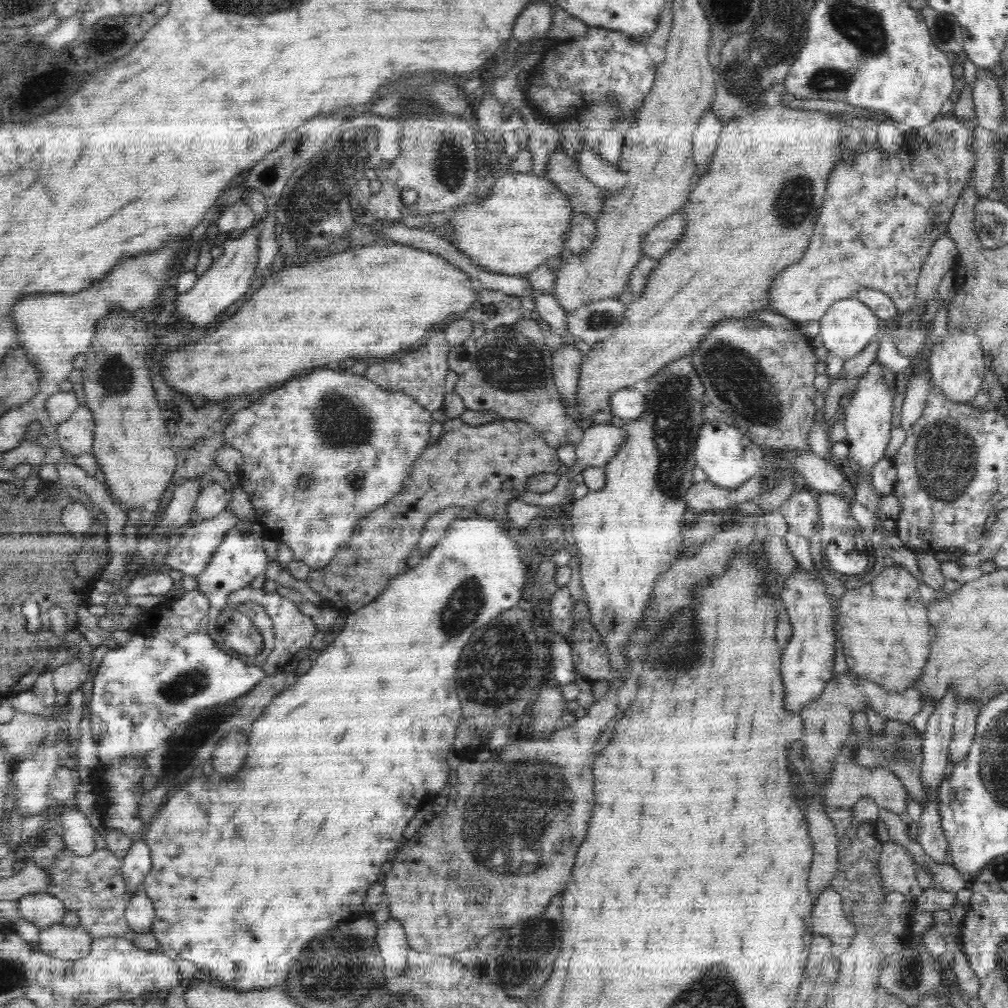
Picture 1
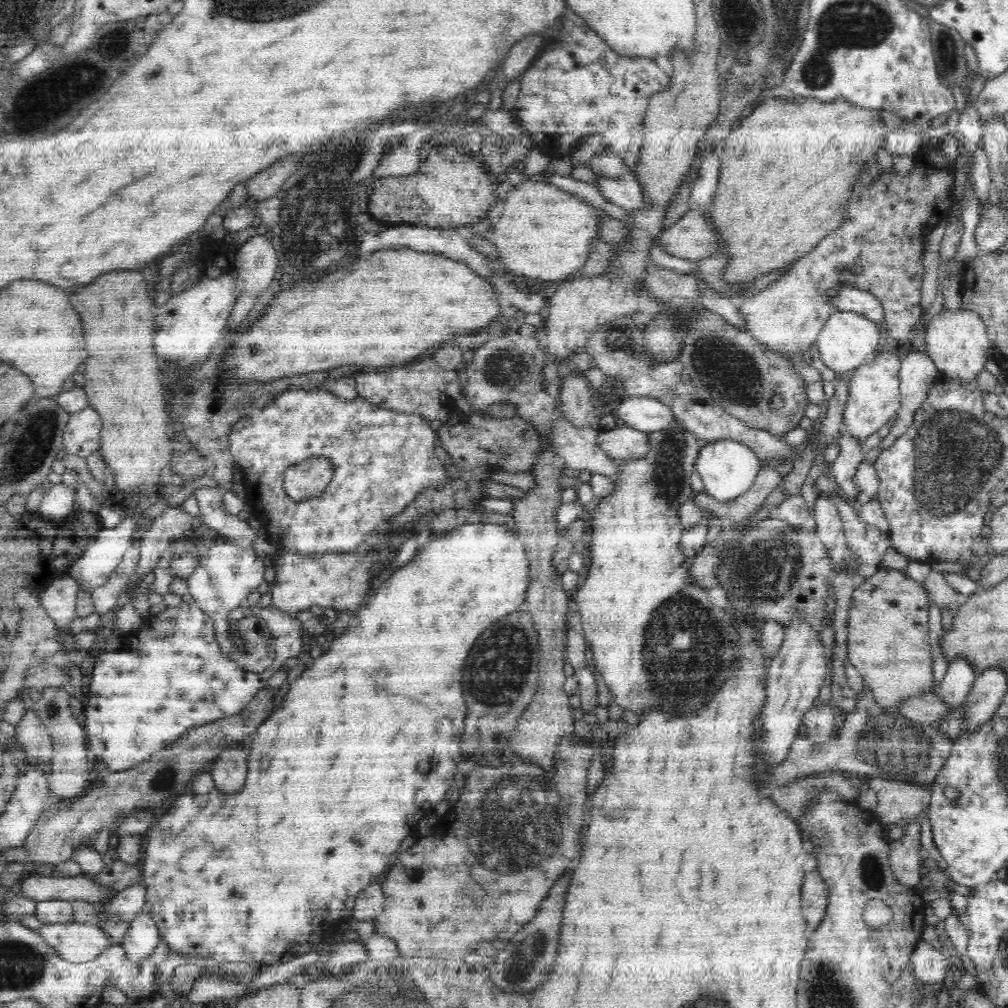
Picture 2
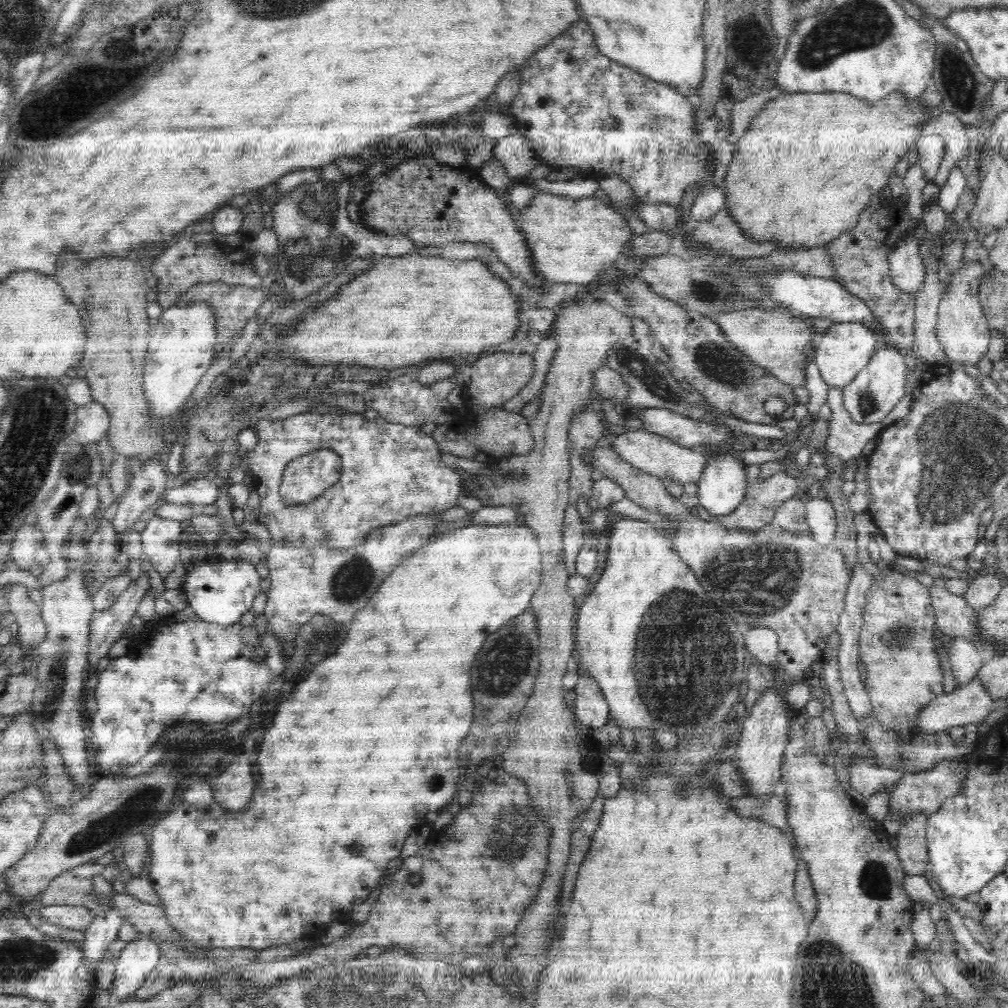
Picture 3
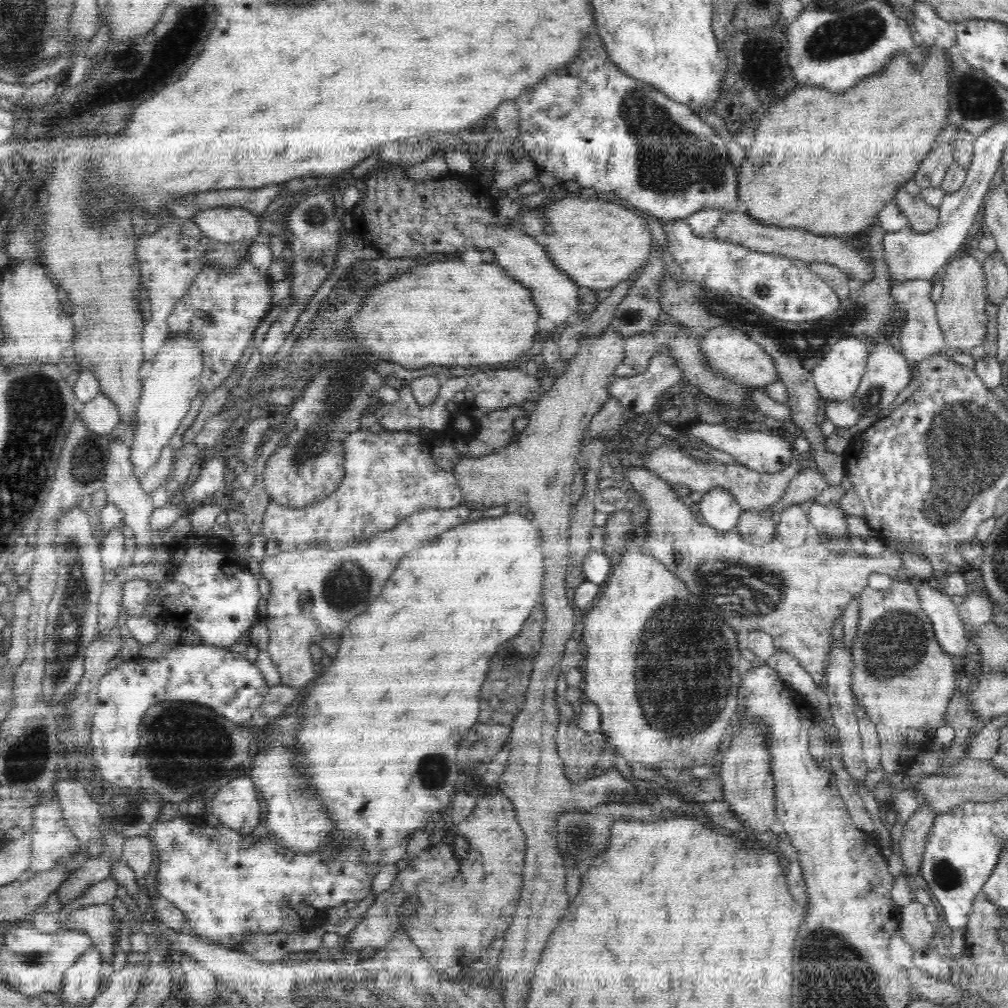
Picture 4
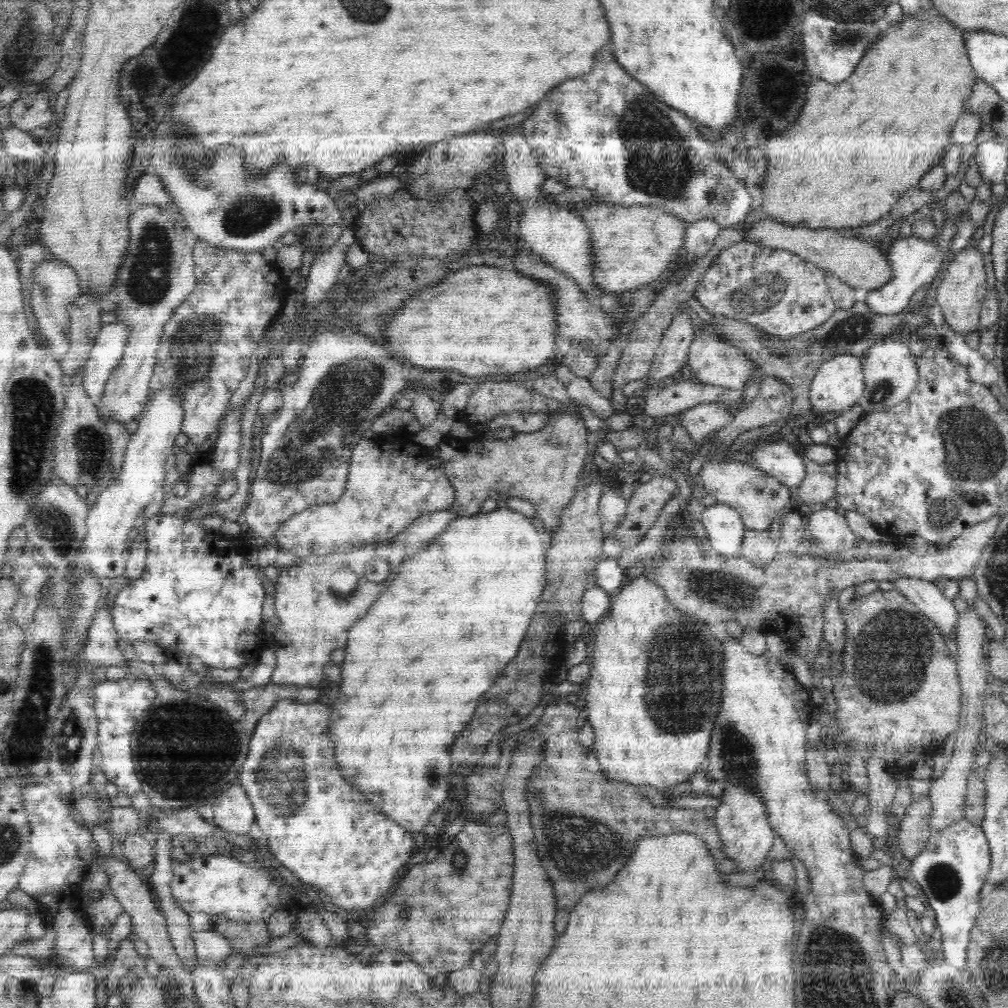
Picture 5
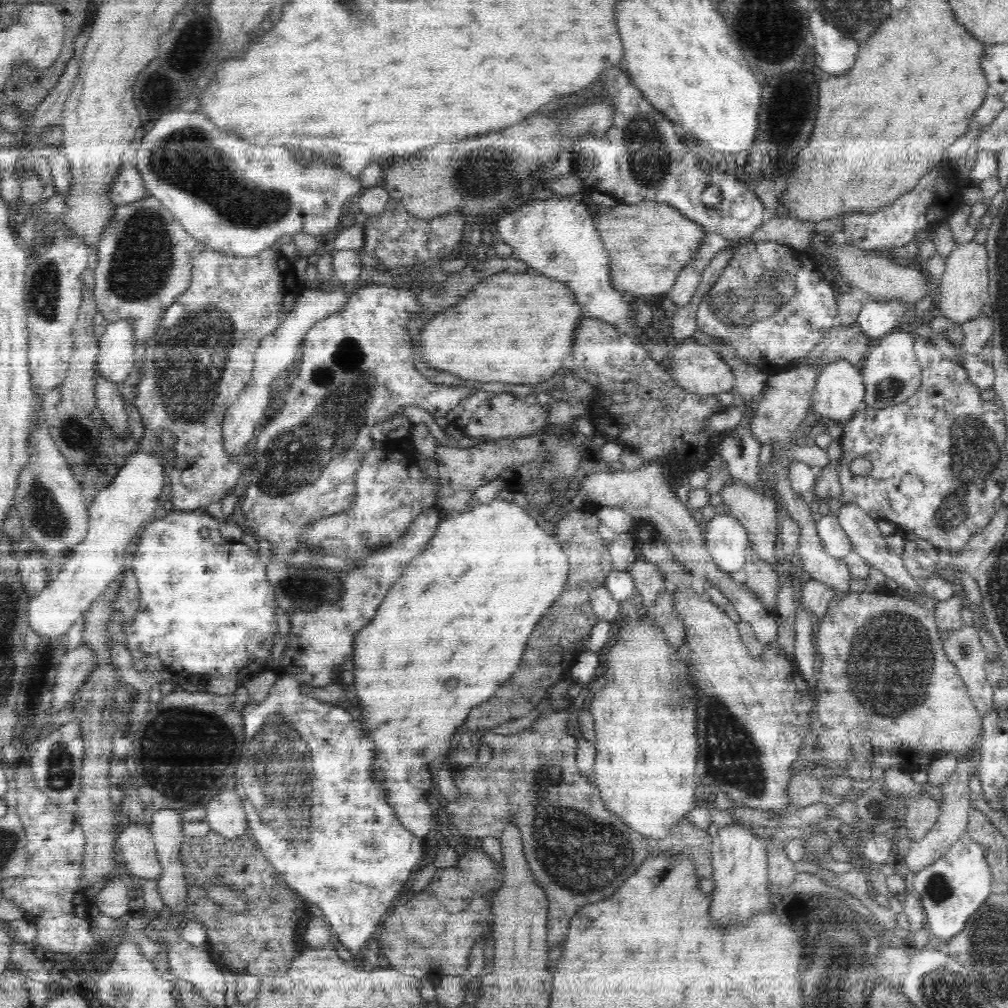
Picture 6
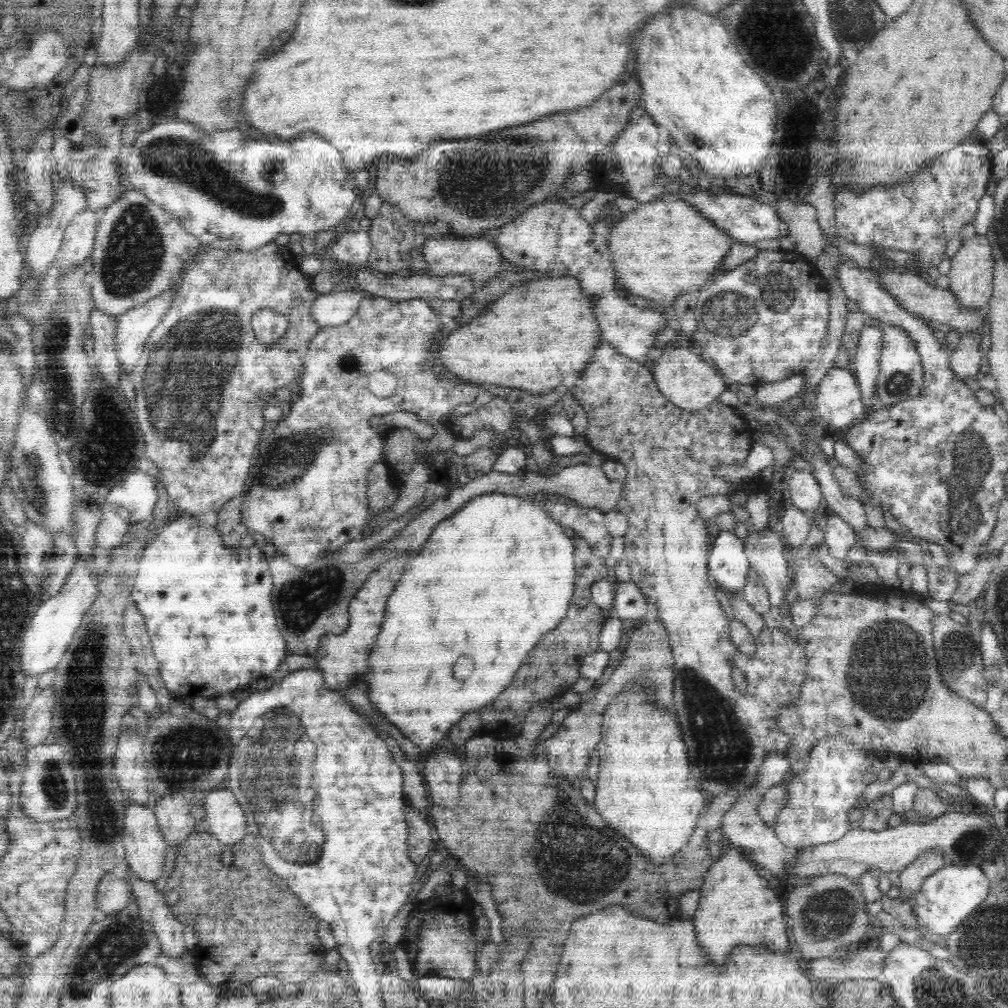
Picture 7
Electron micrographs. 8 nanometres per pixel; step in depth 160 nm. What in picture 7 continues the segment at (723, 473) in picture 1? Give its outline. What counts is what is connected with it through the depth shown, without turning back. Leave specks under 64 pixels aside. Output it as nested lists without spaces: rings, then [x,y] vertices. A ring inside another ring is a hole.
[[[721,531],[708,552],[709,577],[728,593],[743,593],[749,571],[745,543],[734,531]]]

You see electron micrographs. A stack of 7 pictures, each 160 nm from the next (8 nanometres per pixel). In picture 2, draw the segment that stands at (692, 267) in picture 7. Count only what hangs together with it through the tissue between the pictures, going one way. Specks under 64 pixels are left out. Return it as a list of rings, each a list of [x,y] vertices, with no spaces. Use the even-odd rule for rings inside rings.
[[[523,181],[513,185],[513,189],[505,198],[504,209],[498,222],[490,229],[493,244],[501,256],[497,266],[505,274],[508,272],[511,276],[518,276],[519,279],[526,277],[537,278],[541,282],[555,282],[574,277],[586,266],[592,242],[599,236],[600,220],[601,216],[597,208],[568,191],[560,190],[552,183]]]

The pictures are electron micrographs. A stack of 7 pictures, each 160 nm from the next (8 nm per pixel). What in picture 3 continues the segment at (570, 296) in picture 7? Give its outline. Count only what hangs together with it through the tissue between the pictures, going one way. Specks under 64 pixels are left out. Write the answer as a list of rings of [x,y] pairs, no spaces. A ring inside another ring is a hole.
[[[408,254],[398,257],[385,256],[375,258],[374,266],[372,270],[368,270],[366,274],[358,276],[358,280],[352,280],[342,292],[340,296],[336,296],[334,300],[328,302],[328,306],[322,306],[318,308],[316,312],[308,314],[294,332],[288,334],[288,348],[284,350],[284,354],[290,354],[290,356],[296,356],[296,358],[302,358],[298,362],[308,362],[308,364],[360,364],[362,367],[369,367],[373,369],[388,369],[419,365],[418,362],[422,360],[428,360],[428,358],[454,358],[454,356],[468,356],[468,354],[482,354],[484,350],[488,348],[494,348],[502,342],[508,342],[514,338],[518,326],[522,324],[520,317],[520,305],[518,305],[518,298],[510,291],[508,283],[502,281],[500,277],[494,275],[484,261],[480,259],[472,260],[450,260],[444,257],[436,256],[422,256],[419,254]]]

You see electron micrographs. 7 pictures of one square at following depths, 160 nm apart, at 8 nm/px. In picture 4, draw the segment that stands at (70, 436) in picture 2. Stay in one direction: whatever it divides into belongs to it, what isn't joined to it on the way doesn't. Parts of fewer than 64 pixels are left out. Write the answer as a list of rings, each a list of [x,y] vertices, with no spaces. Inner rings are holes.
[[[100,393],[90,402],[82,404],[77,416],[80,416],[80,419],[86,423],[86,427],[92,432],[106,435],[121,423],[118,412],[118,407],[114,401]]]

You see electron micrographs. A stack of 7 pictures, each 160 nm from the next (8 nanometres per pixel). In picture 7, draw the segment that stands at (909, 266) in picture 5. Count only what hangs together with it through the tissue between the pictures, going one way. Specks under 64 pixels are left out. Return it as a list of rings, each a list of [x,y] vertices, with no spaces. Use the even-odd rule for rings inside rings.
[[[866,322],[860,332],[855,360],[851,369],[855,374],[861,398],[864,398],[863,405],[867,412],[878,406],[876,382],[878,372],[880,372],[881,348],[881,328]]]

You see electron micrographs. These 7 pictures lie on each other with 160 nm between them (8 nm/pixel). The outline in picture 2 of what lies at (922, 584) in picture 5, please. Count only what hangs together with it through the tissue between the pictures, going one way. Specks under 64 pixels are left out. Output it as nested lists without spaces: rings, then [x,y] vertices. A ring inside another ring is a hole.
[[[964,657],[953,658],[935,694],[948,705],[948,709],[959,707],[964,704],[976,677],[976,669]]]

